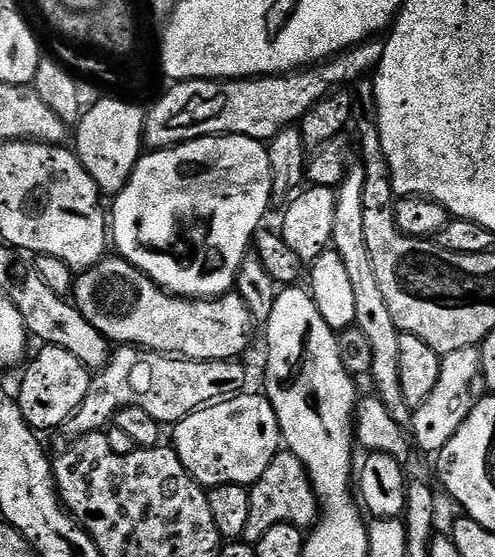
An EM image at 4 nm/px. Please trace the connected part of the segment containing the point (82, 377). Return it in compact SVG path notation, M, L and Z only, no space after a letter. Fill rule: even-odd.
M43 345L38 355L29 359L25 367L26 375L16 389L18 407L24 412L24 420L35 432L54 430L65 427L66 422L80 408L84 396L88 396L91 371L87 370L72 352L64 352L64 348Z

